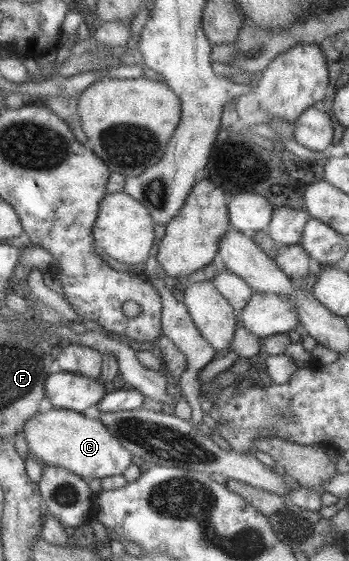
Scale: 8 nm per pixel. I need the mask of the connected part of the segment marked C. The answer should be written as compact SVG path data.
M52 407L44 412L35 412L23 425L20 433L23 433L27 449L30 450L30 453L34 455L38 462L67 469L85 481L120 475L132 463L132 454L124 449L124 446L106 429L106 426L98 418L88 418L84 414L72 410Z

